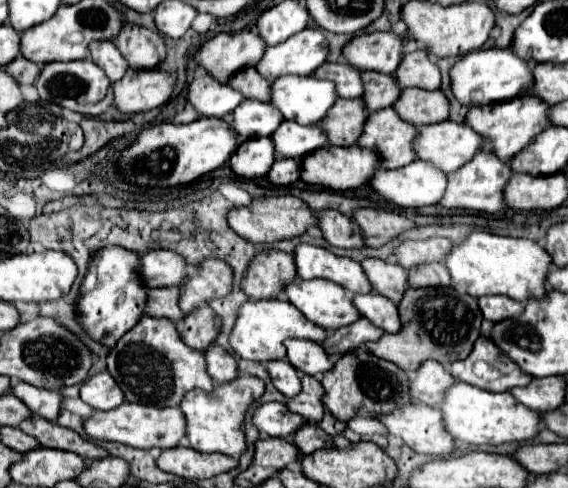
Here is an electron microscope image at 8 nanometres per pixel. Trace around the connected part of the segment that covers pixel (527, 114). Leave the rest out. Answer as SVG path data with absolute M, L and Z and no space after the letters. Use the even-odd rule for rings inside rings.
M518 96L506 102L470 108L464 118L464 124L484 138L486 150L494 152L502 162L510 162L512 156L516 156L526 144L530 144L530 140L534 140L534 136L538 136L538 132L542 132L542 128L550 126L550 122L546 120L546 110L548 104L540 98Z

